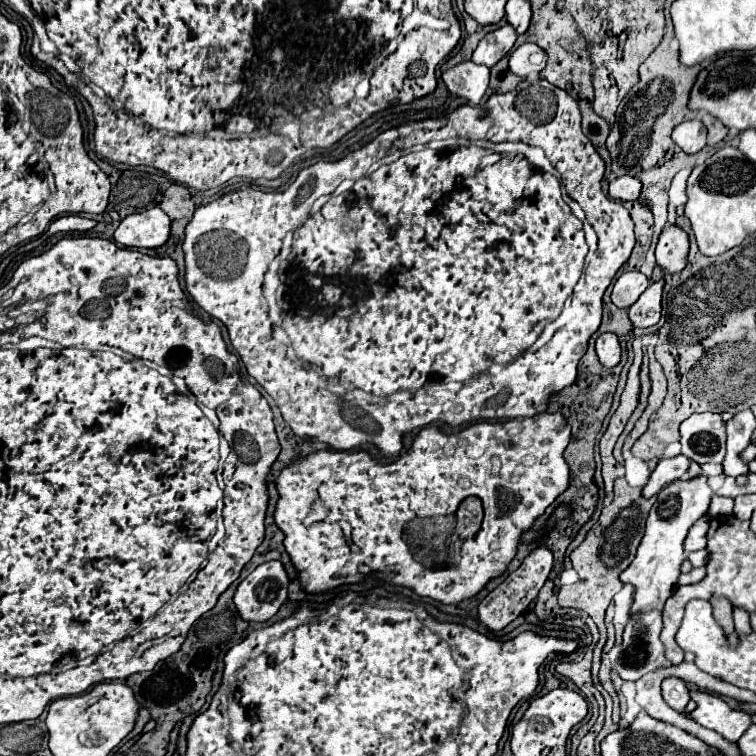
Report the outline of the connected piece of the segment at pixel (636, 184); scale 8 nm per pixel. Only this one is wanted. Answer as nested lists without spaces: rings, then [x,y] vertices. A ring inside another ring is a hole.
[[[622,176],[610,182],[610,198],[620,200],[620,202],[630,202],[630,200],[638,200],[640,198],[640,180],[632,178],[632,176]]]

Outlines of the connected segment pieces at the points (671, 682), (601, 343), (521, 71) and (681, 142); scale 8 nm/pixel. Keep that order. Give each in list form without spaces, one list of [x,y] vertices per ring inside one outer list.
[[[666,678],[662,682],[662,698],[670,708],[684,712],[684,706],[690,702],[686,682],[680,678]]]
[[[610,332],[602,334],[596,340],[596,354],[602,366],[614,368],[620,362],[620,344],[618,344],[616,334],[610,334]]]
[[[526,42],[522,46],[518,46],[516,50],[510,52],[510,60],[508,60],[508,70],[520,78],[526,78],[532,72],[540,72],[546,66],[544,60],[544,50],[538,44]]]
[[[688,120],[674,128],[672,140],[686,152],[696,154],[706,146],[706,128],[700,120]]]

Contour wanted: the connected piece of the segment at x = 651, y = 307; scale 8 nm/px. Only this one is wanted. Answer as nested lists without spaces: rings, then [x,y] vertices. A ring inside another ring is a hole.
[[[664,280],[650,284],[646,292],[628,308],[628,318],[634,328],[648,328],[660,320],[662,286],[664,286]]]

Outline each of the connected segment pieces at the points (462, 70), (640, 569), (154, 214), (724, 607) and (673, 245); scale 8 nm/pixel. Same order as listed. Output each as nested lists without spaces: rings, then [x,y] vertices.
[[[472,60],[460,62],[454,68],[442,72],[446,88],[470,104],[480,104],[480,98],[488,88],[488,78],[490,68],[484,68],[482,64],[476,64]]]
[[[704,474],[690,480],[674,480],[658,492],[656,504],[648,514],[644,536],[636,550],[636,556],[632,564],[620,574],[620,580],[624,584],[632,584],[636,590],[634,604],[632,604],[634,614],[648,612],[652,608],[658,608],[658,610],[664,608],[664,602],[668,600],[668,596],[672,596],[674,586],[678,586],[680,564],[684,560],[682,542],[690,526],[702,516],[709,515],[710,500],[712,500],[712,488],[708,486],[708,478]]]
[[[150,208],[126,216],[114,232],[114,240],[122,246],[158,248],[170,236],[170,218],[160,208]]]
[[[716,598],[716,604],[712,604],[714,610],[714,618],[720,624],[720,628],[724,630],[726,636],[730,636],[734,632],[734,622],[732,622],[732,606],[728,600],[724,598]]]
[[[670,226],[666,232],[660,234],[658,246],[656,246],[656,264],[666,274],[682,272],[686,266],[688,256],[688,236],[682,228]]]

